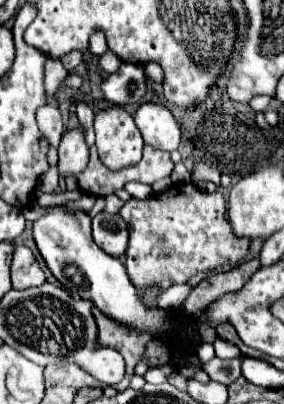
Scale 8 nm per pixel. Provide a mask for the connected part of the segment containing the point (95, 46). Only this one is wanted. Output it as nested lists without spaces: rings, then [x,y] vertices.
[[[94,31],[94,35],[90,35],[90,51],[94,55],[102,55],[108,49],[106,45],[106,37],[102,35],[102,31]]]

